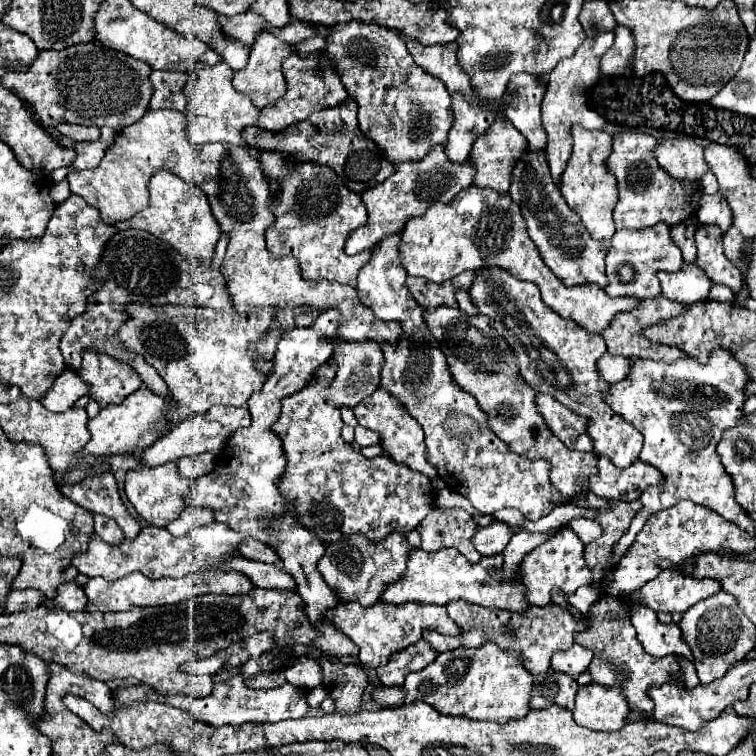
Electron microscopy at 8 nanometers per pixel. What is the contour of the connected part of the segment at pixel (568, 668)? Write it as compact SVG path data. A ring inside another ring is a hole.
M573 644L569 650L553 652L551 666L553 666L553 670L561 670L561 672L571 674L575 678L575 676L579 676L581 672L587 670L591 658L593 658L593 652L589 648Z

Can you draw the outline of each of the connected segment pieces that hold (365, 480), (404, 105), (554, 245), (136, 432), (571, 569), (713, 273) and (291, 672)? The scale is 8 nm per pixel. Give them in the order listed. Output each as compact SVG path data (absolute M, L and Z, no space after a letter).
M323 364L317 368L315 380L307 388L283 400L281 418L273 426L273 432L277 432L279 438L283 440L283 450L287 458L285 478L281 478L281 492L295 500L295 512L299 516L299 522L305 528L313 530L325 544L335 542L347 534L361 534L373 542L381 542L389 532L397 530L407 534L415 530L419 522L429 514L435 502L435 490L431 480L419 472L409 470L407 466L401 466L387 454L365 458L359 450L347 444L341 438L343 420L339 410L329 406L321 394L329 378L333 378L333 368Z
M363 22L339 24L331 28L325 50L329 50L329 54L333 56L335 70L349 96L355 100L365 100L365 102L357 102L359 130L383 150L387 162L401 164L401 162L423 160L435 146L447 142L447 132L455 120L447 88L439 78L427 74L423 68L419 68L413 62L411 54L405 48L405 42L395 34L395 30L387 30L383 26L373 26Z
M527 150L513 166L511 172L511 188L509 196L515 204L521 206L521 214L527 222L527 230L531 240L535 242L543 262L557 274L565 284L585 284L593 282L601 288L607 282L605 276L605 256L611 248L609 240L593 240L589 232L581 226L581 220L569 206L565 206L565 198L561 198L559 188L555 186L549 162L543 150Z
M141 386L137 392L127 396L121 404L111 404L101 408L101 412L89 420L87 430L91 434L91 440L81 448L81 458L105 458L113 454L135 454L137 448L145 450L151 446L161 434L171 430L169 422L161 422L161 410L165 410L165 398L157 398L155 394L149 394L145 386Z
M559 530L551 540L537 546L521 562L521 584L525 586L525 596L533 606L547 606L551 602L551 590L563 590L565 594L575 592L579 586L591 584L591 572L583 560L583 542L573 534L573 530Z
M701 224L695 234L695 244L695 264L709 276L709 280L713 284L723 284L731 288L733 294L739 294L743 288L743 276L739 268L723 254L723 232L713 224Z
M305 656L291 660L291 664L285 670L285 676L287 676L289 684L299 686L299 688L311 690L311 688L323 684L321 666L317 664L317 660L311 660L311 658L305 658Z

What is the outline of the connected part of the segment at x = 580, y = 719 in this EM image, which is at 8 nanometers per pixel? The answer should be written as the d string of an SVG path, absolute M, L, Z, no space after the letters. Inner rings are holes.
M591 682L581 686L575 696L573 718L577 724L589 730L619 730L625 726L627 712L629 706L619 686L601 686Z

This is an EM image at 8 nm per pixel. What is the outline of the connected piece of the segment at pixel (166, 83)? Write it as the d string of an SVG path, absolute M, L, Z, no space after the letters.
M153 70L149 74L149 82L153 84L153 96L149 108L171 108L185 112L185 82L189 82L189 72L169 72L169 70Z

